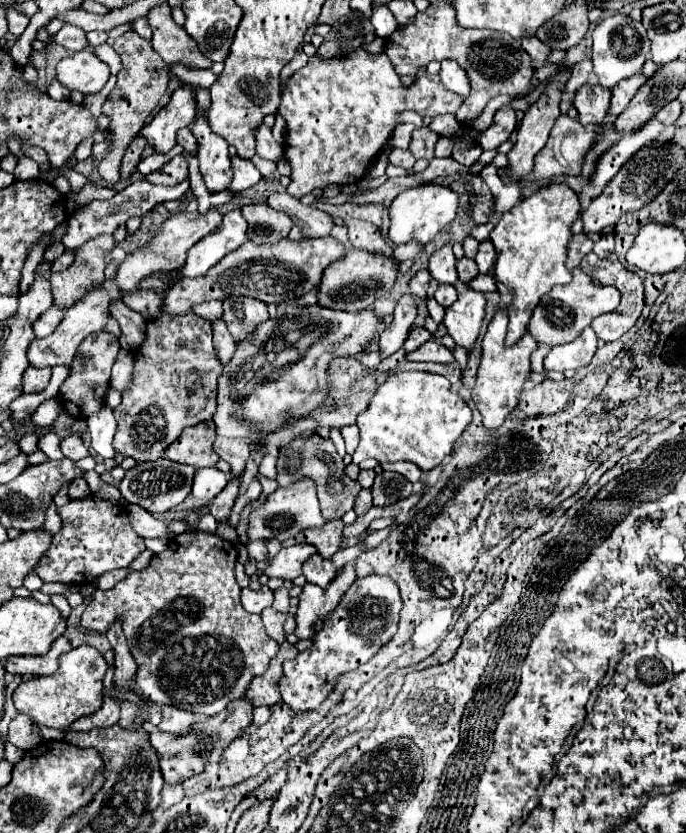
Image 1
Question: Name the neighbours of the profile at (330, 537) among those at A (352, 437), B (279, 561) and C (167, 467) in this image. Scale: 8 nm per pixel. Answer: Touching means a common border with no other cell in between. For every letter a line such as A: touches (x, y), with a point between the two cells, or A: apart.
A: apart
B: touches (307, 543)
C: apart

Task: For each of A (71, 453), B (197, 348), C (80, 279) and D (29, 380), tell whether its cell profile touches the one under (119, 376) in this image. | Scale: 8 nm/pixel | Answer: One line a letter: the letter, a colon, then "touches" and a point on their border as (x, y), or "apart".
A: apart
B: touches (131, 371)
C: apart
D: apart

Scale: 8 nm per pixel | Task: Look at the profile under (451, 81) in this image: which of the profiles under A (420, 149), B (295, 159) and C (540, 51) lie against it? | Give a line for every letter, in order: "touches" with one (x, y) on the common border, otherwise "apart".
A: apart
B: touches (449, 88)
C: apart

